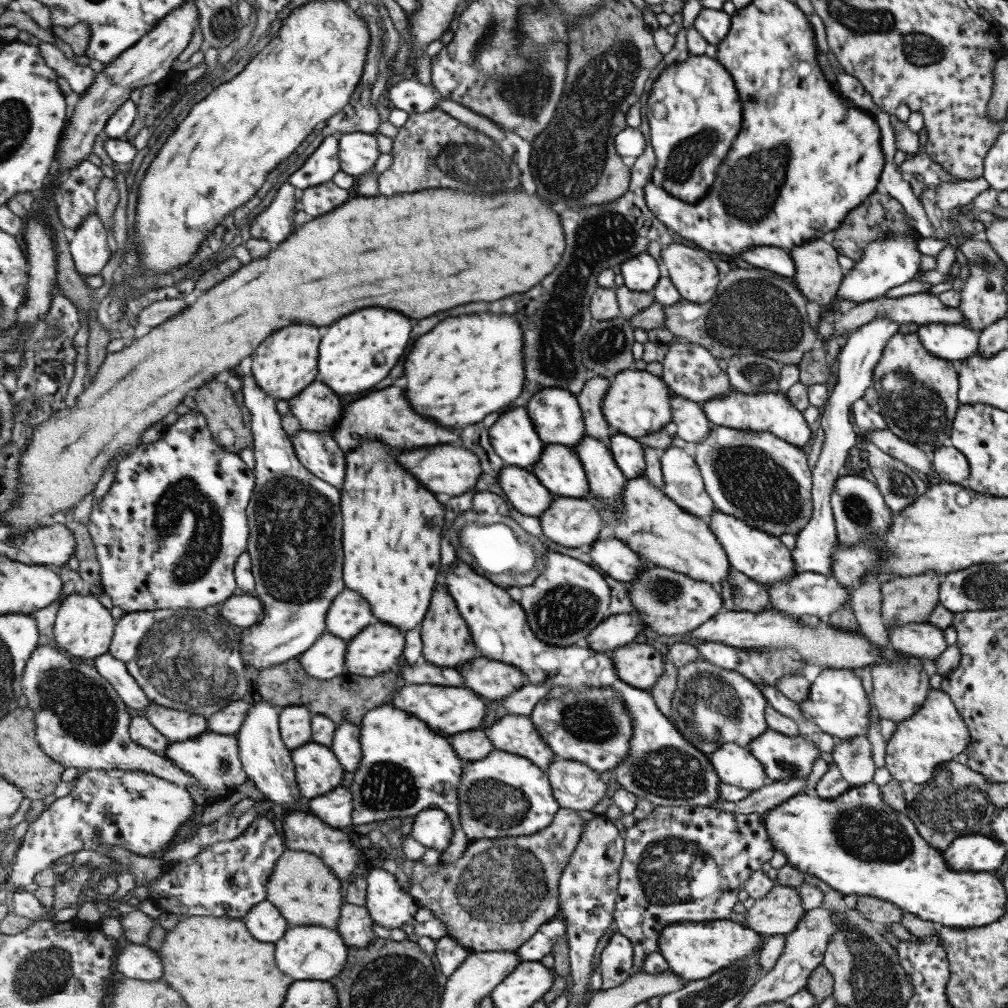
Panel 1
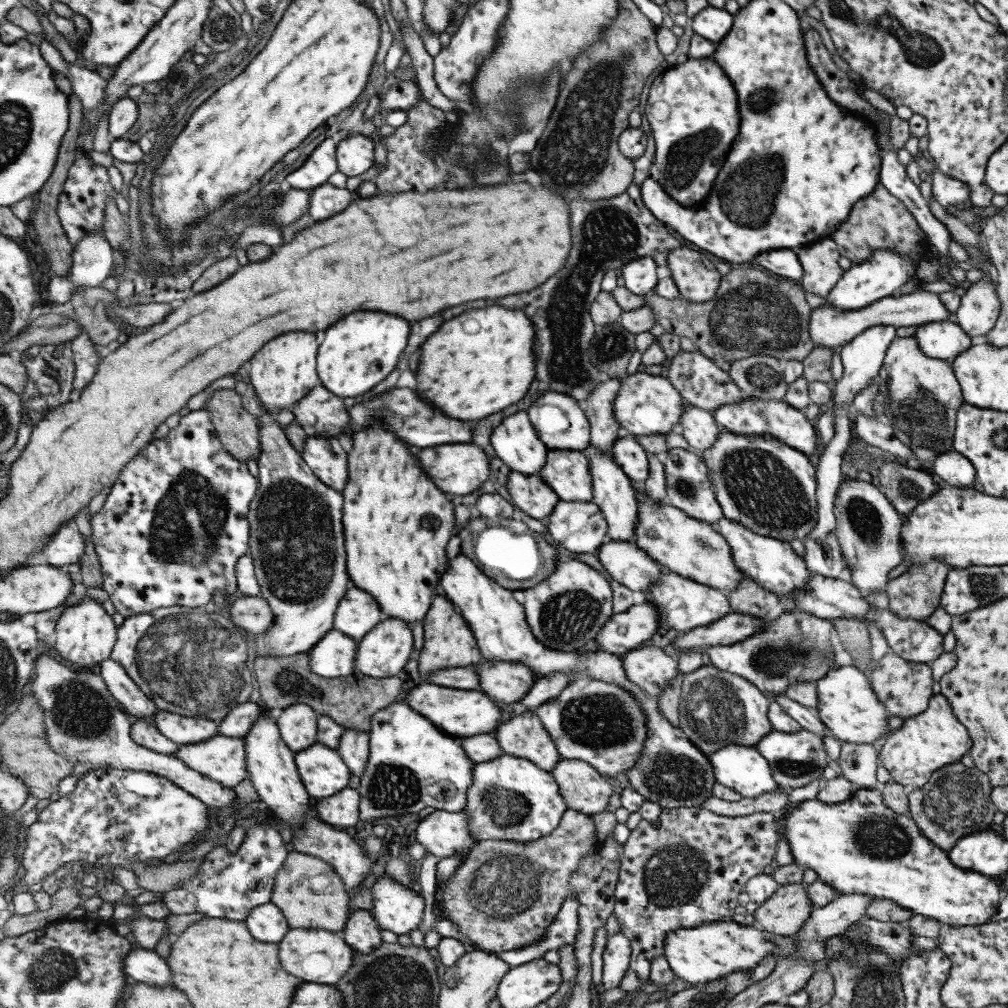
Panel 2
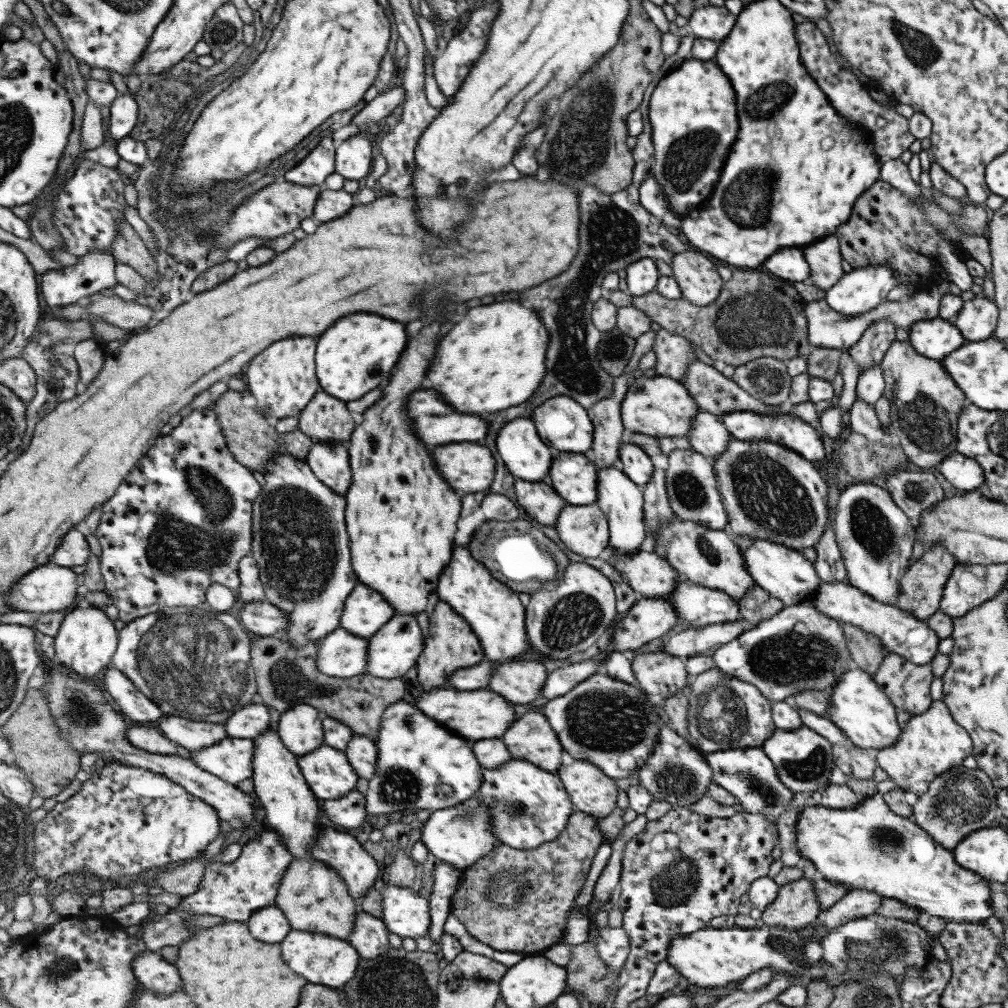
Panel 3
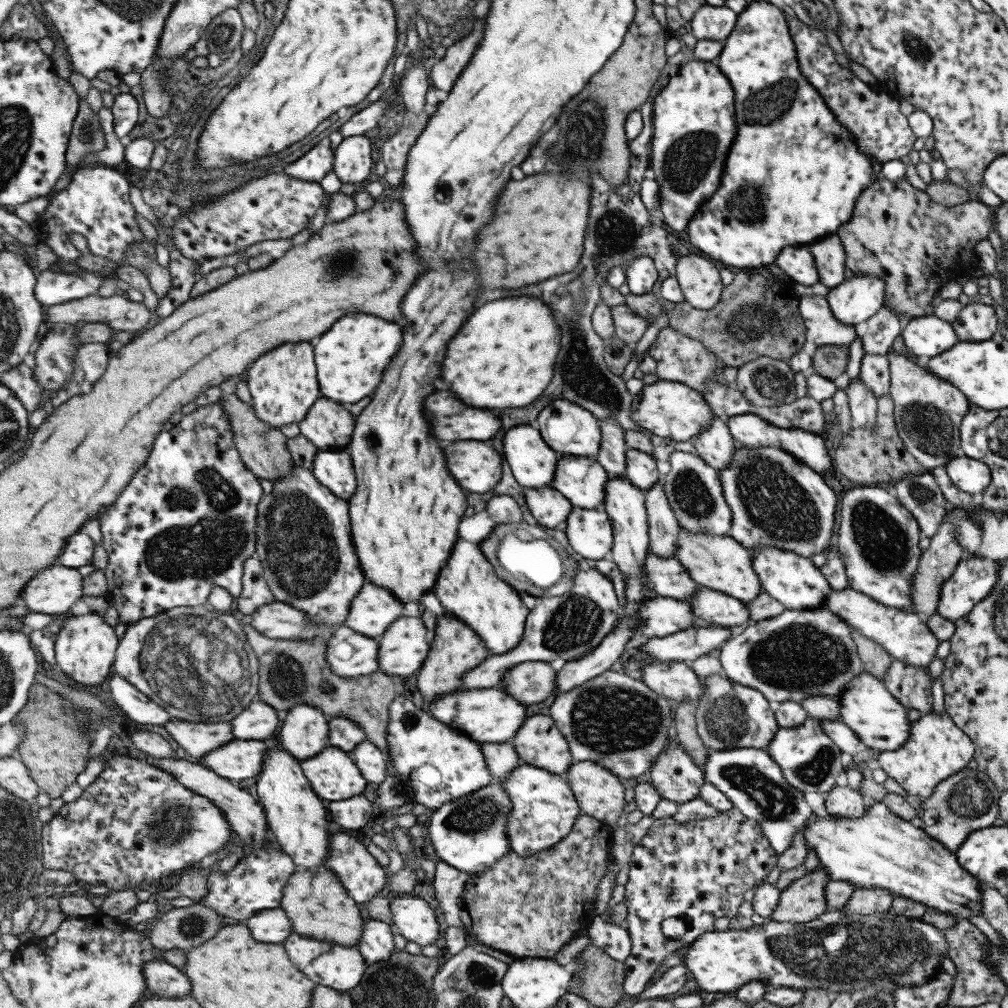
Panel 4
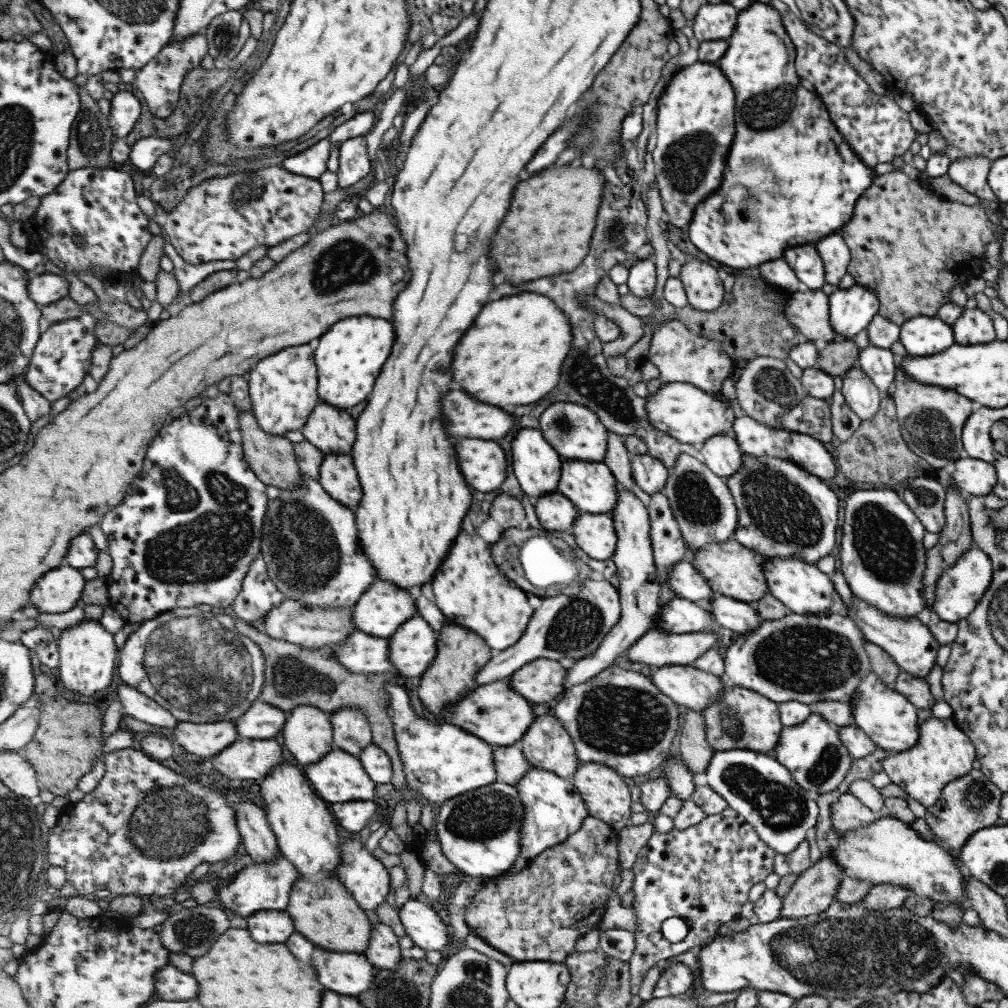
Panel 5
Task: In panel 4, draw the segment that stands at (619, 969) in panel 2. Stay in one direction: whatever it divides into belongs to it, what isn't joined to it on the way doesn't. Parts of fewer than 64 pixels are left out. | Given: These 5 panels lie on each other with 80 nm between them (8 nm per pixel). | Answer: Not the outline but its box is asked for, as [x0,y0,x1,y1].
[586,914,630,963]

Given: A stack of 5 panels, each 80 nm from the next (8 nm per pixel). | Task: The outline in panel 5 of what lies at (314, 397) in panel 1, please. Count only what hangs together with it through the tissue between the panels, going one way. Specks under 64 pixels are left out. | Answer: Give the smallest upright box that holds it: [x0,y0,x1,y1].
[303,400,357,454]

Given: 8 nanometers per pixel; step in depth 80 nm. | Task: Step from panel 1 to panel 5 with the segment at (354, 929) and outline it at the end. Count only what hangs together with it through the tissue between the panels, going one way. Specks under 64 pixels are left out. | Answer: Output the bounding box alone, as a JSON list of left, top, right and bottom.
[365,922,403,970]

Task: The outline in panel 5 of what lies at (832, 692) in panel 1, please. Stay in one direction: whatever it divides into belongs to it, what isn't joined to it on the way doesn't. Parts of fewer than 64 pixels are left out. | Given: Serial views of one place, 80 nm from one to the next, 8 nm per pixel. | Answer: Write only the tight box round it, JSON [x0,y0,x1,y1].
[849,673,918,753]

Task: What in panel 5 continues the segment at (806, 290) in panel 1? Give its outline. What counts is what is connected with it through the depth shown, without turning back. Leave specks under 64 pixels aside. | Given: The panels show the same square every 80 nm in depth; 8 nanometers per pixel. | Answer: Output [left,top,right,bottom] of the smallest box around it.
[813,232,850,288]

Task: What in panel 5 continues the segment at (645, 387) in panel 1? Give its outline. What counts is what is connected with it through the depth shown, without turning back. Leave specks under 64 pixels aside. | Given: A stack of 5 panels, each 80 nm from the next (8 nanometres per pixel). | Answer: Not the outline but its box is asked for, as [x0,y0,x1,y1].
[645,382,739,448]

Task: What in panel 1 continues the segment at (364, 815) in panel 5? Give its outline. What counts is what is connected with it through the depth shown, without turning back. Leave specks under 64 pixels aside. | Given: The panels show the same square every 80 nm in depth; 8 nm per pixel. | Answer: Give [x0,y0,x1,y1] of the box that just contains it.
[309,786,353,829]

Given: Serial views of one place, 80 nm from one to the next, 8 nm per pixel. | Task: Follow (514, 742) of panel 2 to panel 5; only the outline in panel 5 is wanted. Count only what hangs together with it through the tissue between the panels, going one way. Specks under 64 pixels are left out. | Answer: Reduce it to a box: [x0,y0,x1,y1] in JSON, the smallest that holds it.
[520,715,580,780]

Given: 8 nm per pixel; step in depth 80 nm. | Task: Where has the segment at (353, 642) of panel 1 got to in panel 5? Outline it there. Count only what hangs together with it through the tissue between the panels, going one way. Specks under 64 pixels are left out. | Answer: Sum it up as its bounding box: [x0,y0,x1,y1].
[386,614,438,678]

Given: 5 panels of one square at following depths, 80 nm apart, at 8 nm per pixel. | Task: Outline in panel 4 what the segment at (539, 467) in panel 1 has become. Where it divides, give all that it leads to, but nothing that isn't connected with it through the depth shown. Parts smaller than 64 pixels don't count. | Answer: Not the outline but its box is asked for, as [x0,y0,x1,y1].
[550,457,607,509]

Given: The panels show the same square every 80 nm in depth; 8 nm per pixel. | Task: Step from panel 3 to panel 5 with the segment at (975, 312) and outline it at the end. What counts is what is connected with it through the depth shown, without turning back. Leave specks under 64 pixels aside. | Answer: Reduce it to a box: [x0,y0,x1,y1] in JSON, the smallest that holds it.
[950,307,995,346]

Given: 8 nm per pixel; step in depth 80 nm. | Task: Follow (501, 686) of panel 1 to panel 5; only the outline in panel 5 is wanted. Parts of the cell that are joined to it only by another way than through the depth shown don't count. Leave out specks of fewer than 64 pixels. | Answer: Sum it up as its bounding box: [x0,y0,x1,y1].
[507,658,566,702]

